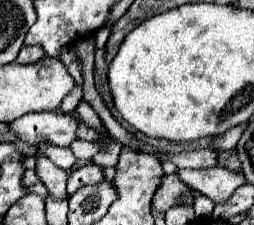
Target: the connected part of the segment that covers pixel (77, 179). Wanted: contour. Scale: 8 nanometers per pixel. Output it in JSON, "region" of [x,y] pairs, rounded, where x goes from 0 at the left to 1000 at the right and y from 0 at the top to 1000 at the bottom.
{"region":[[[335,729],[335,738],[319,738],[303,764],[287,764],[272,782],[264,853],[295,862],[303,836],[319,836],[335,818],[390,818],[398,800],[406,800],[406,747],[374,738],[374,729]]]}

